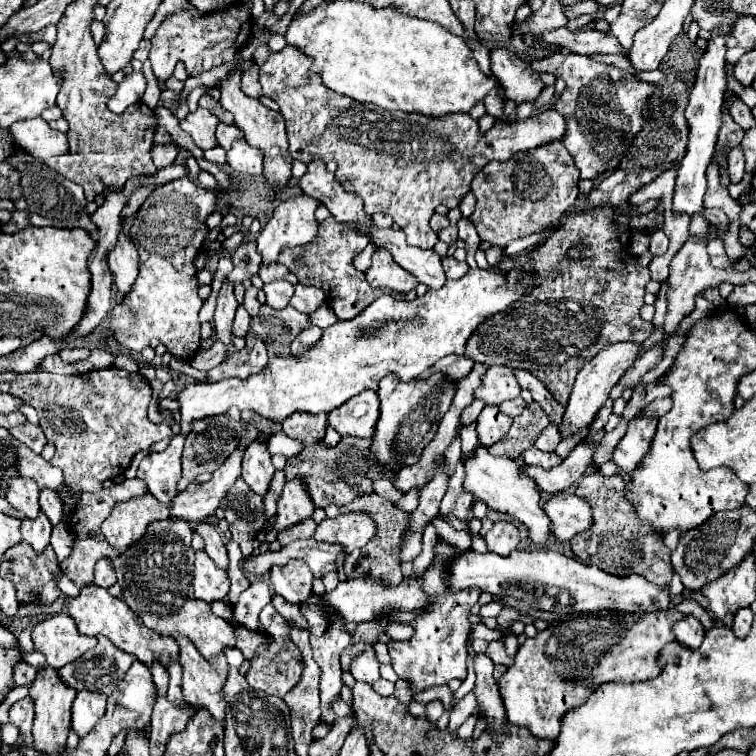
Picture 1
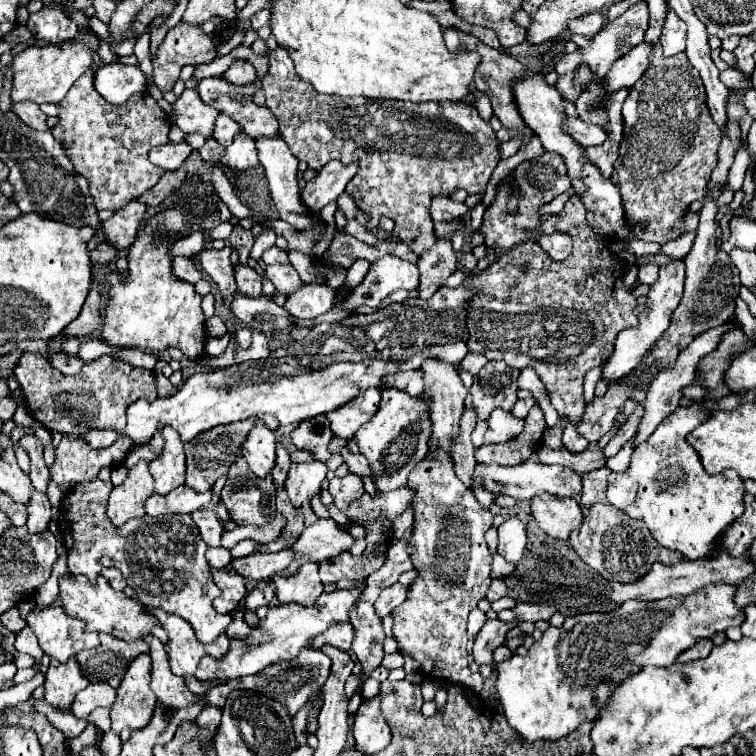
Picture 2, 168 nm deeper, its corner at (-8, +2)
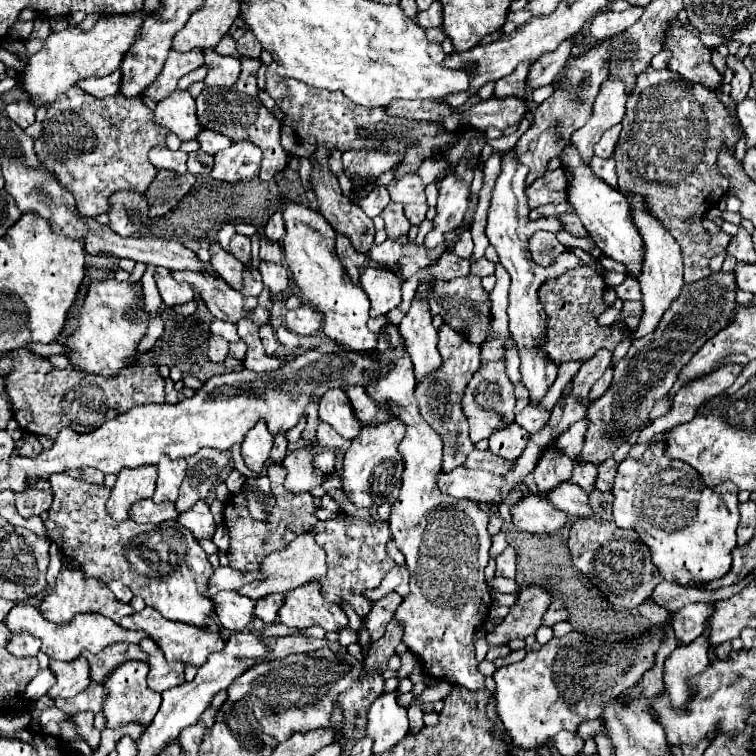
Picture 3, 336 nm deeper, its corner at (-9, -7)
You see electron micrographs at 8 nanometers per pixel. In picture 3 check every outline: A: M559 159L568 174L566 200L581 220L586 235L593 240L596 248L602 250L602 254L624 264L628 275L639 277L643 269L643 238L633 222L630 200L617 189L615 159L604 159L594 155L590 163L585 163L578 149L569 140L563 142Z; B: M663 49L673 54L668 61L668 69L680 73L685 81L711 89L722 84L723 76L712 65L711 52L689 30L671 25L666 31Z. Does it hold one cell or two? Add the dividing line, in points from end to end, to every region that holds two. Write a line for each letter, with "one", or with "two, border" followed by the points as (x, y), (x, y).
A: two, border (589, 163), (589, 167), (598, 177), (616, 188)
B: one

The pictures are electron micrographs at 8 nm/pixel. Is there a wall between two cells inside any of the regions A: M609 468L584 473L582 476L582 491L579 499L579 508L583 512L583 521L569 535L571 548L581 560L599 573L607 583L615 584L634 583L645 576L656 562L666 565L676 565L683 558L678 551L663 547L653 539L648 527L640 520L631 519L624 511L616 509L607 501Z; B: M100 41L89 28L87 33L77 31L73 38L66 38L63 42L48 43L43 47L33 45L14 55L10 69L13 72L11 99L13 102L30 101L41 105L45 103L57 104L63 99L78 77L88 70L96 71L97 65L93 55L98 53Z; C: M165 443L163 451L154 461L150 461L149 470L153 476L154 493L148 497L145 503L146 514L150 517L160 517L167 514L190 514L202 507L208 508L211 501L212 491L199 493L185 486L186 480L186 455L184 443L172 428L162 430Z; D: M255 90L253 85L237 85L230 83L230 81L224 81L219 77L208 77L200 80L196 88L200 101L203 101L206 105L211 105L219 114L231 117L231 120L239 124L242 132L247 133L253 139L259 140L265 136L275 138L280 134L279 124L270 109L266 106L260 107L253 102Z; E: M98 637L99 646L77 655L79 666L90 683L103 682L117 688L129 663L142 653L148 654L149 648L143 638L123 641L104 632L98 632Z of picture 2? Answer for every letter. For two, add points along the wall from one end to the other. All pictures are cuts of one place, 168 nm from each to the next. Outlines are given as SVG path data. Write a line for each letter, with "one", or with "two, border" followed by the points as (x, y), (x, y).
A: one
B: one
C: two, border (184, 484), (176, 486), (165, 494), (154, 493)
D: one
E: one

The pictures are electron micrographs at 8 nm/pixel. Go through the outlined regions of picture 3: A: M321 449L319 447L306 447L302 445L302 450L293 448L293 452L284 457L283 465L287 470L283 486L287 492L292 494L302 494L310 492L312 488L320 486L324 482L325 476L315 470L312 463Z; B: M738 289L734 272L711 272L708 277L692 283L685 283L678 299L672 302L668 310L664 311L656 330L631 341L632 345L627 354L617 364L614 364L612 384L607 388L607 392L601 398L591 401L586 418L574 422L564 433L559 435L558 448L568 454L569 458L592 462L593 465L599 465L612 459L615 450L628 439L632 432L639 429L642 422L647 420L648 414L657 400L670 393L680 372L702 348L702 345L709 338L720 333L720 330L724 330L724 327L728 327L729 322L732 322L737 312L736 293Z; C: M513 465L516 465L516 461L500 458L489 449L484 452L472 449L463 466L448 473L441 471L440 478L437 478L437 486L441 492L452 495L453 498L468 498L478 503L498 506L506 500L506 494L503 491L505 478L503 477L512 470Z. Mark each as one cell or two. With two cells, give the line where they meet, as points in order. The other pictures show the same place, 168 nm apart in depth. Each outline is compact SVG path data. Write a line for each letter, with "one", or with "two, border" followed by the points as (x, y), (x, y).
A: one
B: two, border (587, 416), (588, 424), (584, 432), (583, 448), (576, 456), (577, 458)
C: two, border (463, 466), (469, 469), (484, 469), (503, 476)

